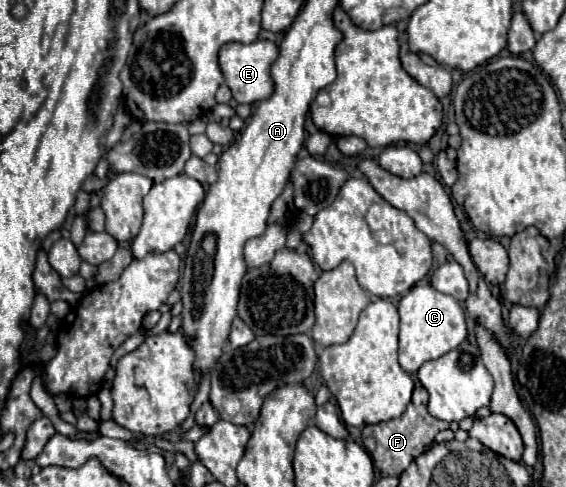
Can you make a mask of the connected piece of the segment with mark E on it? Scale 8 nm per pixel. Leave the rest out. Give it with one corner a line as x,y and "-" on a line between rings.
255,40
251,44
239,44
239,42
229,42
221,46
219,50
219,66
225,76
227,86
233,92
233,98
241,104
253,104
257,100
265,100
273,92
271,84
271,66
279,56
279,48
271,40

